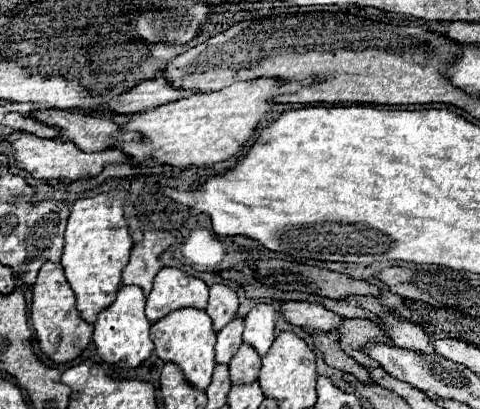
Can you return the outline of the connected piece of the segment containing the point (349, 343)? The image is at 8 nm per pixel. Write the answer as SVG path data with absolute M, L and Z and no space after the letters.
M342 319L338 329L334 329L334 333L340 337L342 349L350 357L354 357L362 367L378 367L378 363L374 363L374 359L370 359L368 355L362 353L364 345L368 345L370 341L390 343L390 339L384 337L382 329L370 319Z

